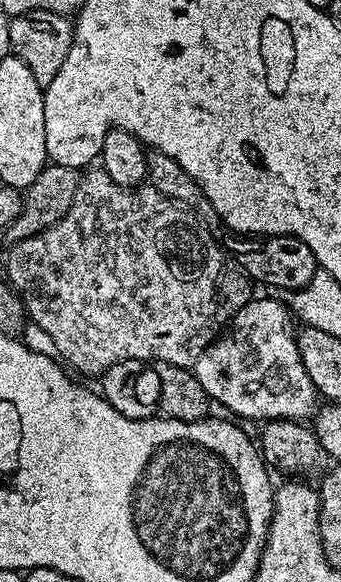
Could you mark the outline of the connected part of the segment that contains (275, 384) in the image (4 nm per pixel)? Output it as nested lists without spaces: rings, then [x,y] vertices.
[[[256,296],[249,300],[196,361],[196,379],[198,384],[202,384],[202,388],[206,388],[209,399],[215,405],[217,402],[218,405],[225,406],[230,413],[237,414],[232,415],[237,419],[253,418],[258,424],[276,419],[311,419],[318,409],[318,395],[310,376],[306,376],[306,364],[302,364],[302,356],[296,343],[298,330],[297,327],[292,327],[292,322],[294,323],[293,315],[281,299]]]

